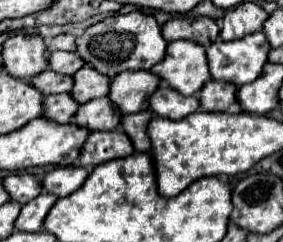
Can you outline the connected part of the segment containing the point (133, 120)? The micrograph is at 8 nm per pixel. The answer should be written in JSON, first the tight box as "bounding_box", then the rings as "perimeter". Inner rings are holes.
{"bounding_box":[120,110,152,152],"perimeter":[[[148,110],[138,112],[138,114],[122,116],[122,126],[120,128],[132,140],[134,150],[138,150],[138,152],[150,152],[150,138],[146,134],[146,126],[148,126],[150,118],[152,118],[152,114]]]}

